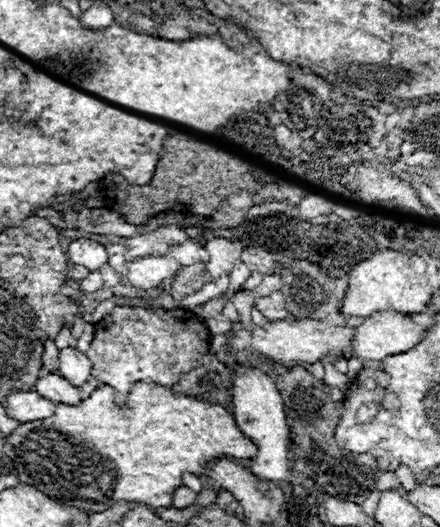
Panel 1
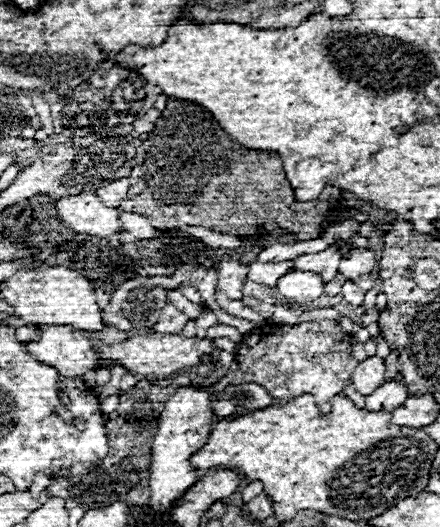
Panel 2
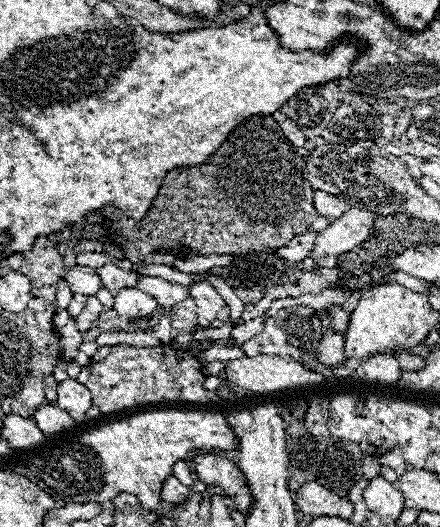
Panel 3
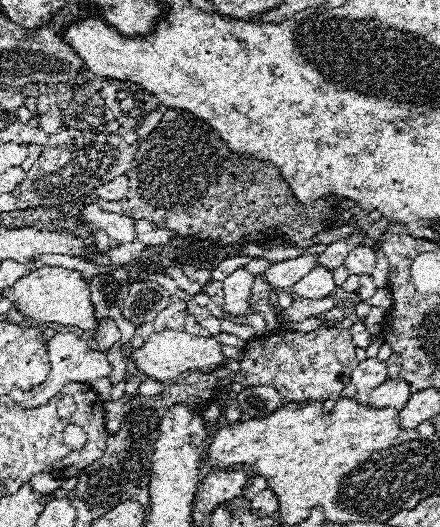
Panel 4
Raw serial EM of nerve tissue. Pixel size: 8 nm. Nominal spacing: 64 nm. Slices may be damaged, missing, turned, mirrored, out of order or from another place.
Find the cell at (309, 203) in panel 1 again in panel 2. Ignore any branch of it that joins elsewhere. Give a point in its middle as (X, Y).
(131, 223)

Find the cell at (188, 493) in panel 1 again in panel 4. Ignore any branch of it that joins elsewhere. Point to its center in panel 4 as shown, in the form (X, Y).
(264, 502)

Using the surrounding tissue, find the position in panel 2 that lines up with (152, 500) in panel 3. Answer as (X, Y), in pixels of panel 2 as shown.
(285, 514)

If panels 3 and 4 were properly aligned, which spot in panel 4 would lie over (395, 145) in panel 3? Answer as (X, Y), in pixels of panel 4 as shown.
(46, 134)

